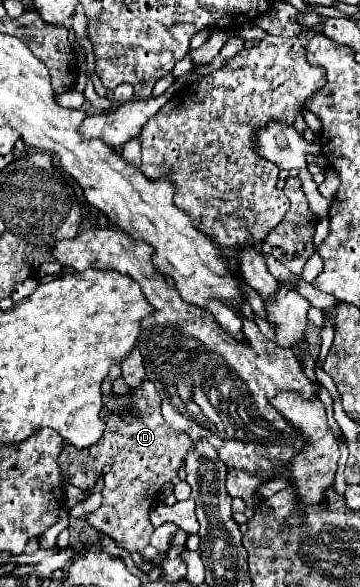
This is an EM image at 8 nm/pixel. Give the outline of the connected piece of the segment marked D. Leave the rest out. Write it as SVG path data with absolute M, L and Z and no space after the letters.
M150 380L130 390L128 396L102 394L102 412L106 425L102 438L86 450L62 450L58 466L66 480L80 490L92 490L98 480L104 480L104 490L100 492L102 504L86 516L86 522L124 550L140 552L148 546L154 532L148 514L156 502L156 494L164 484L172 482L194 442L188 434L176 432L166 424L160 414L160 396Z

